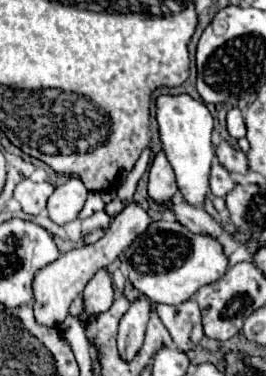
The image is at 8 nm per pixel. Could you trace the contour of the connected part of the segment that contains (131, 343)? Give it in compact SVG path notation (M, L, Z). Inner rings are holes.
M143 294L135 302L131 302L131 308L123 314L119 322L119 338L117 338L121 358L129 360L141 348L149 314L151 314L151 302Z

